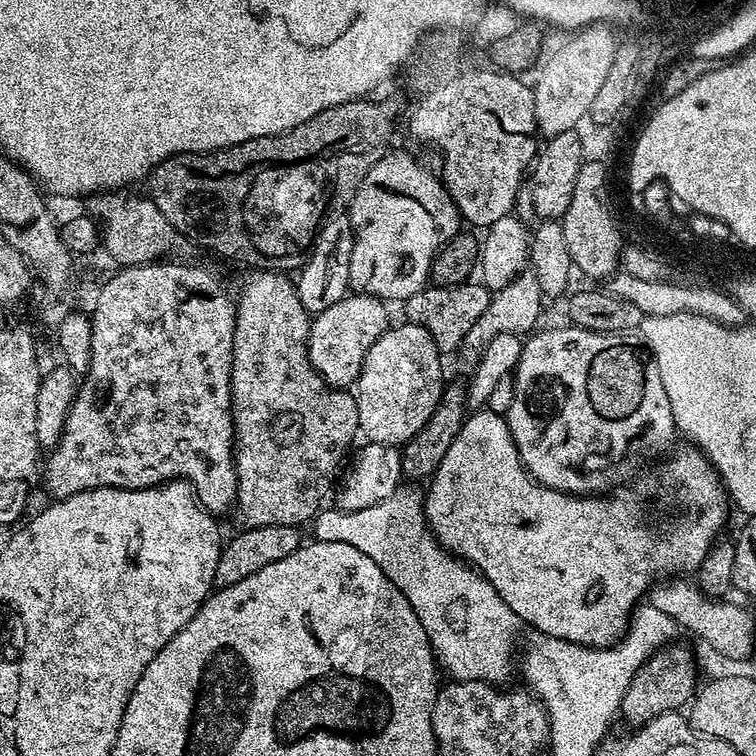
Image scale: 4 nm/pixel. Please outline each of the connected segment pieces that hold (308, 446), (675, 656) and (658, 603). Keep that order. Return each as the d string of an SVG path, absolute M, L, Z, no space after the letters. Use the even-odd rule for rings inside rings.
M263 270L257 271L256 276L252 276L244 284L244 289L240 292L240 297L235 297L234 303L236 305L236 321L234 322L234 332L232 334L232 372L230 374L230 380L228 386L230 388L230 407L232 410L232 434L234 437L234 463L236 465L236 503L234 505L234 513L236 512L236 520L240 523L241 529L245 528L261 528L262 526L290 526L295 524L297 526L304 526L304 523L311 521L315 517L316 513L321 511L322 505L320 504L324 500L324 495L329 495L330 489L333 487L334 481L337 479L338 473L341 471L342 465L345 463L346 457L349 455L350 449L348 447L352 444L352 439L358 436L358 406L356 405L355 395L351 391L342 388L331 388L318 373L312 369L312 364L308 361L308 325L310 323L310 313L304 309L300 299L296 294L296 285L290 279L287 280L287 275L278 272L265 272Z
M678 642L661 647L633 674L621 700L619 715L624 715L632 723L629 725L639 726L656 716L683 709L697 691L696 676L697 665L693 653L687 647L684 649Z
M672 578L660 582L651 589L650 604L668 614L681 629L689 628L693 637L707 638L727 657L746 659L753 655L752 616L736 604L720 604L719 599L709 598L688 578ZM652 596L652 598L651 598Z

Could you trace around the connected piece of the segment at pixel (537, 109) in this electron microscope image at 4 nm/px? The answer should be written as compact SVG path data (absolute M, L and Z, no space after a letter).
M593 24L577 31L549 31L542 40L537 56L538 80L533 83L532 89L535 95L534 112L537 131L543 137L557 136L558 134L571 132L579 127L578 122L584 120L595 95L603 85L611 63L614 62L617 41L614 38L615 31L608 25Z

